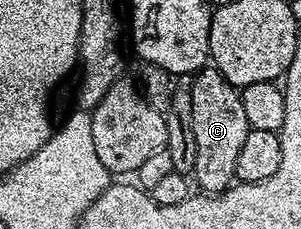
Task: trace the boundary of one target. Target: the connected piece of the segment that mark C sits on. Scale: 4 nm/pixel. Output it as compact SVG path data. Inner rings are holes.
M205 67L191 78L192 110L194 111L194 181L201 185L205 194L223 193L236 181L236 164L242 143L246 143L249 127L246 123L246 111L242 108L240 89L229 83L214 67Z

